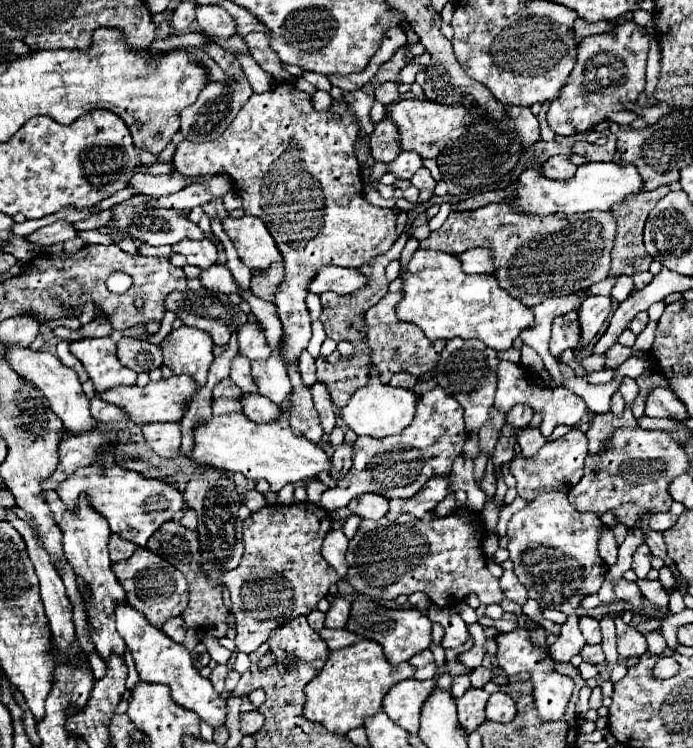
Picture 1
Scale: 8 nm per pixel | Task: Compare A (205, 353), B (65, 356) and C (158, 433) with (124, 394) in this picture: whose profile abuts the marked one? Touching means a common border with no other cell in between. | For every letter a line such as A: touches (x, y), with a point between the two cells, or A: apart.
A: touches (189, 376)
B: apart
C: touches (159, 422)

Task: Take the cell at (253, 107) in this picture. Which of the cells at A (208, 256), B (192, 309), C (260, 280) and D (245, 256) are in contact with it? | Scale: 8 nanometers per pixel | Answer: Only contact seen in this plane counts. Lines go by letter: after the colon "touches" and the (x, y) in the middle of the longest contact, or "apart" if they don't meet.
A: apart
B: apart
C: touches (280, 282)
D: touches (269, 233)

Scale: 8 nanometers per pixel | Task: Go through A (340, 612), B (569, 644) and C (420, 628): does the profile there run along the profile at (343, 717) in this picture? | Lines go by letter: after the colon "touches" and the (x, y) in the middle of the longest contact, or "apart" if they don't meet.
A: apart
B: apart
C: touches (382, 651)

